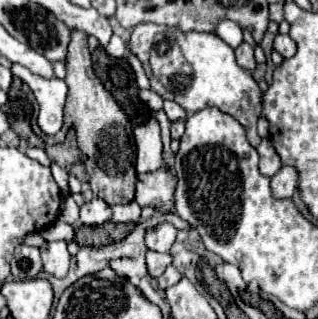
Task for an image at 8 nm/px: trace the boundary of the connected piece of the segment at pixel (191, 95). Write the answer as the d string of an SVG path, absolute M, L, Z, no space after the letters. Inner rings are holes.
M156 23L138 25L132 31L132 37L128 43L130 51L140 57L140 61L146 69L146 75L152 83L152 89L164 99L176 99L188 113L196 113L204 107L218 107L220 111L236 117L240 121L240 125L244 125L250 145L258 147L260 135L256 131L256 121L262 111L264 93L258 87L258 83L254 81L252 73L248 73L246 69L240 69L236 65L234 49L230 45L226 45L216 33L198 33L198 31L182 33L180 29L174 29L178 33L178 39L176 39L174 31L166 31L166 33L158 33L158 31L166 31L166 27L156 25ZM152 39L154 39L154 45L152 45ZM148 51L150 51L150 63L148 63ZM152 71L156 77L152 75Z

